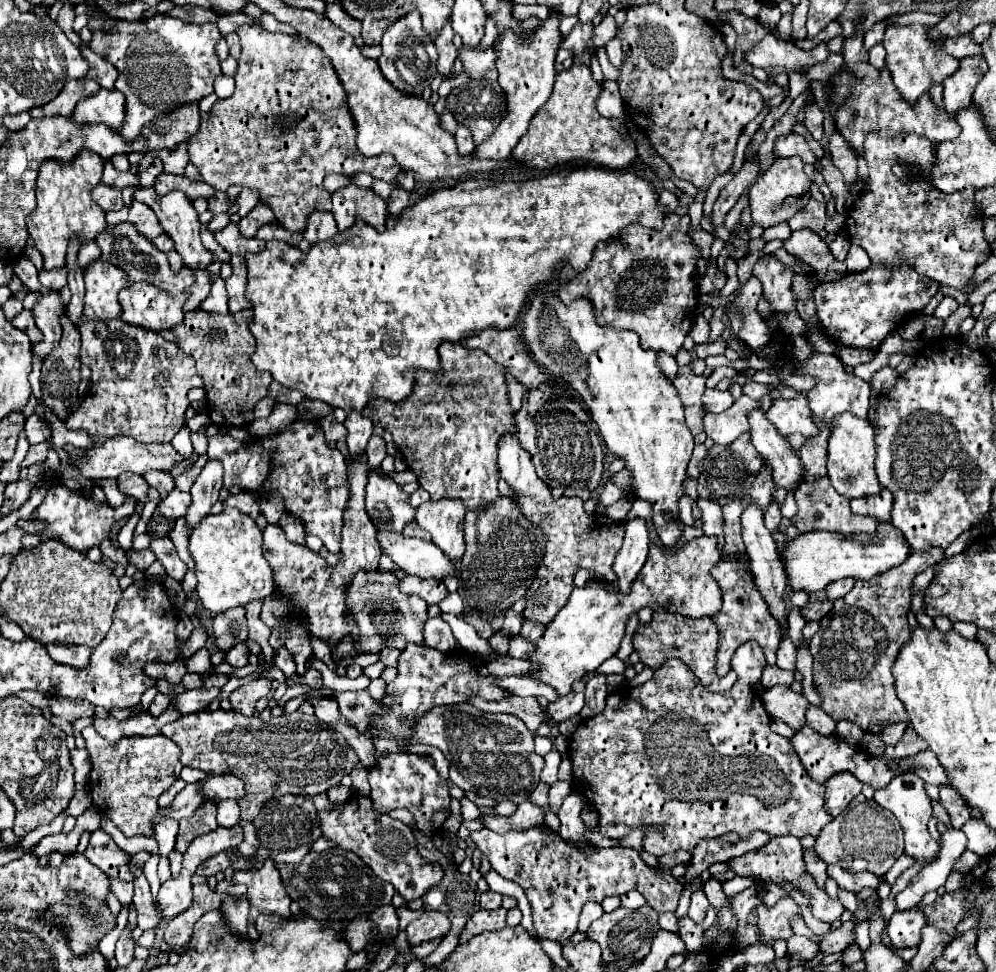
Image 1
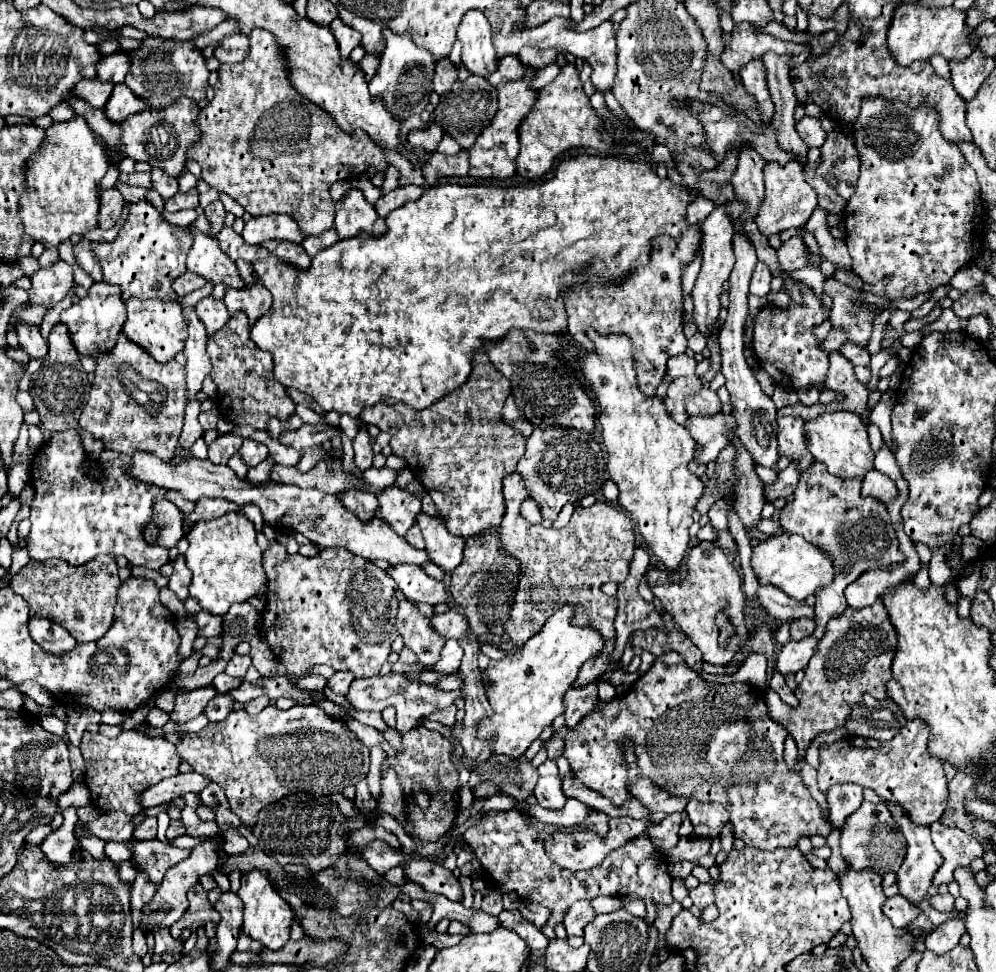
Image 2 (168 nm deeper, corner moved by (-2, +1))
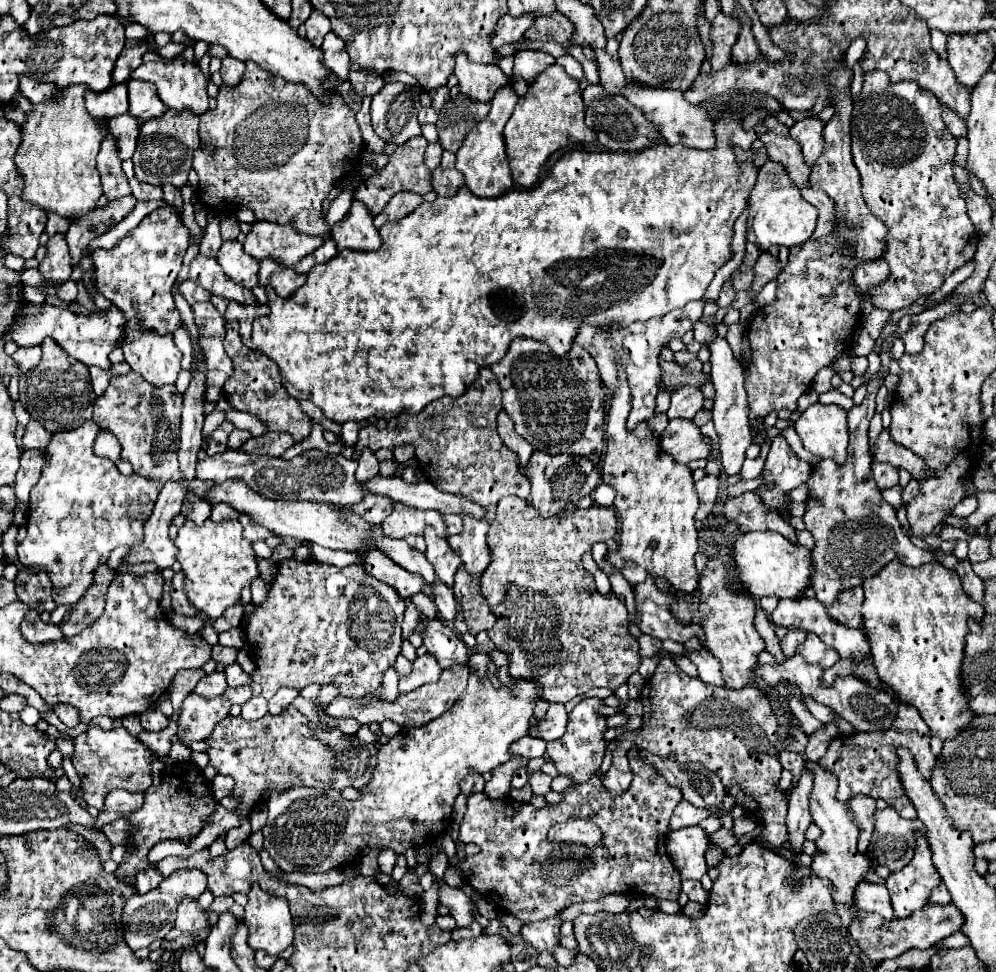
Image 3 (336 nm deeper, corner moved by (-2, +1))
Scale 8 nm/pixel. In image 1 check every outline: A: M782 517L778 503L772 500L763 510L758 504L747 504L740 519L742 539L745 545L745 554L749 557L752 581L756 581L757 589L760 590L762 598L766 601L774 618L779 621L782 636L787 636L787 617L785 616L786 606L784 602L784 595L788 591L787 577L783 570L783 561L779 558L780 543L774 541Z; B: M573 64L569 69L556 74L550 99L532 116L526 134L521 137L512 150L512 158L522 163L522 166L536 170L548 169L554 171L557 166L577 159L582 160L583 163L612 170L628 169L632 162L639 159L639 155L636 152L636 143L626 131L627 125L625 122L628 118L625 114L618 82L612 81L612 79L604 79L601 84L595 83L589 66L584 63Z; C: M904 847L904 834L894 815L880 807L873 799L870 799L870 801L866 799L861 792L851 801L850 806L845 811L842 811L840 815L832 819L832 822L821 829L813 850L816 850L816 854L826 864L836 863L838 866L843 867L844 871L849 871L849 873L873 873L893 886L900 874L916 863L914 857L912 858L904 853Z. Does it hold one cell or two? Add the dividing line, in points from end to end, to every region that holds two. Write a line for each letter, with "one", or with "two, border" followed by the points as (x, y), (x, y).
A: two, border (763, 510), (763, 524), (775, 533)
B: two, border (601, 84), (600, 92), (595, 101), (595, 109), (604, 117), (616, 119), (624, 124)
C: two, border (903, 852), (885, 872), (882, 879)

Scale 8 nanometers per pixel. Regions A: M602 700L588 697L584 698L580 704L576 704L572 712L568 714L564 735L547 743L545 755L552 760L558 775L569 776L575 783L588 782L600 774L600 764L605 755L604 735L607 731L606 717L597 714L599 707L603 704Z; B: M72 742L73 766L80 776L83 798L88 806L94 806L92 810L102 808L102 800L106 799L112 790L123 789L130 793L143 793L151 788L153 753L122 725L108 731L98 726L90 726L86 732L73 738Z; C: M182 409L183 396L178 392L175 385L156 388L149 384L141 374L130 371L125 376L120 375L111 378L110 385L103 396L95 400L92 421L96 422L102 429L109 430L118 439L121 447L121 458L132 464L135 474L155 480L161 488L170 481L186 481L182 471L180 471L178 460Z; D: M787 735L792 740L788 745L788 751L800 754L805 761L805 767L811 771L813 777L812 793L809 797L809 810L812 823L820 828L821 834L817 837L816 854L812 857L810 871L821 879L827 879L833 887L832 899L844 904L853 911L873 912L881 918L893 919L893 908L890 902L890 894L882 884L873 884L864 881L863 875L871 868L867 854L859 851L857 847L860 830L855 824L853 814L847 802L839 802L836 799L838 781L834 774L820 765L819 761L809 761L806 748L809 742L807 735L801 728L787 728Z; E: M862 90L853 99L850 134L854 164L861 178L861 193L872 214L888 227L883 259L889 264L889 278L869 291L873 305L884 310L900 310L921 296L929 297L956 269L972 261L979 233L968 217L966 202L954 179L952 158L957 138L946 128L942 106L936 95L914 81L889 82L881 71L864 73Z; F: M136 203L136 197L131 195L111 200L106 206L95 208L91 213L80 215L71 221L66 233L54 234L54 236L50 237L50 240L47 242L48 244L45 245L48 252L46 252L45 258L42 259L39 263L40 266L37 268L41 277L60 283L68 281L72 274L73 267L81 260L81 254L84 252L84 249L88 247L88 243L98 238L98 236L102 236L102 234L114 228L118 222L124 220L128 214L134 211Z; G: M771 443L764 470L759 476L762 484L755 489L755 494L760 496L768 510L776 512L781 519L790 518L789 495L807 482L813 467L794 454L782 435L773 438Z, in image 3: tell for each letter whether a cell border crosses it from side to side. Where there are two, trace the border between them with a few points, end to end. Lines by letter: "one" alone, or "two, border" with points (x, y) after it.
A: one
B: one
C: one
D: two, border (863, 879), (854, 888), (854, 894), (851, 897), (850, 907), (853, 910)
E: one
F: two, border (65, 233), (64, 240), (67, 243), (70, 263), (73, 266)
G: one

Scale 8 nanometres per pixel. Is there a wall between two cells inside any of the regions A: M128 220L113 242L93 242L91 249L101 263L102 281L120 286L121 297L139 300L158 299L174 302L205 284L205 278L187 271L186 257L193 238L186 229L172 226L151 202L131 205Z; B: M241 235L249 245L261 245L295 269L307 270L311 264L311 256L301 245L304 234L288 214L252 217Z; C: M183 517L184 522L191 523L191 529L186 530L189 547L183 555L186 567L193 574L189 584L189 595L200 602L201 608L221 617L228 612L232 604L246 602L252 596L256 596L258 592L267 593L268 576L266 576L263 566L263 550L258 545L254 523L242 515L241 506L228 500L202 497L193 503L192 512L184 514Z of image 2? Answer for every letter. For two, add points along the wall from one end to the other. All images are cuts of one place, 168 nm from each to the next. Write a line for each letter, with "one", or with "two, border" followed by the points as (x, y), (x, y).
A: two, border (187, 271), (182, 273), (171, 286), (179, 300)
B: two, border (300, 243), (290, 240), (271, 239), (264, 240), (261, 244)
C: two, border (240, 513), (233, 510), (227, 511), (212, 519), (196, 521), (191, 525)

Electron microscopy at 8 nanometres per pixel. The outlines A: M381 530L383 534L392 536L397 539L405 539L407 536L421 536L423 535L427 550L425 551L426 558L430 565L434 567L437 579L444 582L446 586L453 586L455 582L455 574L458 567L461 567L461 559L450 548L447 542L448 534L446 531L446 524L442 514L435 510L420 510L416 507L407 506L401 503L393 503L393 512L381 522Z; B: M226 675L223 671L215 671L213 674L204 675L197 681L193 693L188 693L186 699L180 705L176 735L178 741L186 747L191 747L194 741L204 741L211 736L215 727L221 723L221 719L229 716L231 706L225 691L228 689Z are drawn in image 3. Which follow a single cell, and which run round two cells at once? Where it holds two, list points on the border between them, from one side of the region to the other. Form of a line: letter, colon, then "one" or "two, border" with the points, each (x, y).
A: two, border (423, 534), (424, 529), (430, 525), (440, 537), (446, 539)
B: two, border (193, 693), (203, 697), (224, 695)

